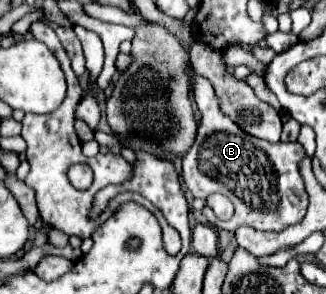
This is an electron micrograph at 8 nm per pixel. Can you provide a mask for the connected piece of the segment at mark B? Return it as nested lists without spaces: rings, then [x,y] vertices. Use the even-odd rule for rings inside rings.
[[[190,71],[194,85],[194,99],[202,113],[198,135],[190,151],[182,159],[182,179],[204,179],[204,199],[210,193],[224,193],[236,207],[230,221],[218,221],[208,217],[208,223],[216,229],[238,229],[240,225],[250,225],[262,231],[282,231],[288,225],[300,223],[309,206],[308,193],[304,191],[304,179],[300,175],[300,163],[306,157],[300,143],[268,143],[256,139],[230,121],[218,109],[218,97],[210,81]],[[204,157],[204,161],[198,161]]]

